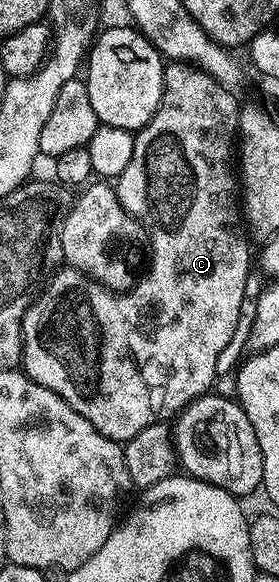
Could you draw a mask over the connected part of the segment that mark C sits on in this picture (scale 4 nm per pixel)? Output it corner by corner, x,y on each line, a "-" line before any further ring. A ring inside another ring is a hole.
170,61
165,64
162,73
162,86
162,100
158,106
158,112
141,131
135,134
132,159
128,161
128,167
124,169
124,173
120,173
116,180
120,205
125,207
130,215
138,216
148,232
148,243
152,248
148,255
148,270
129,291
115,293
107,287
101,287
97,281
89,279
87,275
82,274
75,267
63,266
63,271
56,272
51,277
50,284
46,288
43,286
37,292
34,302
30,304
22,318
21,370
33,383
39,383
52,389
52,393
56,393
64,402
72,405
72,409
76,409
76,413
80,413
88,421
92,421
92,425
96,425
96,429
100,433
104,433
104,437
110,438
114,435
114,440
121,443
130,440
130,431
138,434
153,423
169,420
169,415
171,417
177,416
189,403
193,403
195,399
199,399
201,395
207,394
213,388
210,386
213,385
214,379
218,375
216,359
224,351
229,338
233,335
233,330
236,329
237,319
241,313
241,303
247,298
246,280
252,275
252,271
250,271
251,240
248,238
248,231
244,226
244,211
240,206
240,179
236,174
235,164
232,162
232,156
236,151
238,112
240,110
240,103
234,100
235,92
220,81
213,79
202,68
195,67
193,63
179,61
-
122,347
126,351
130,349
130,353
114,357
122,351

